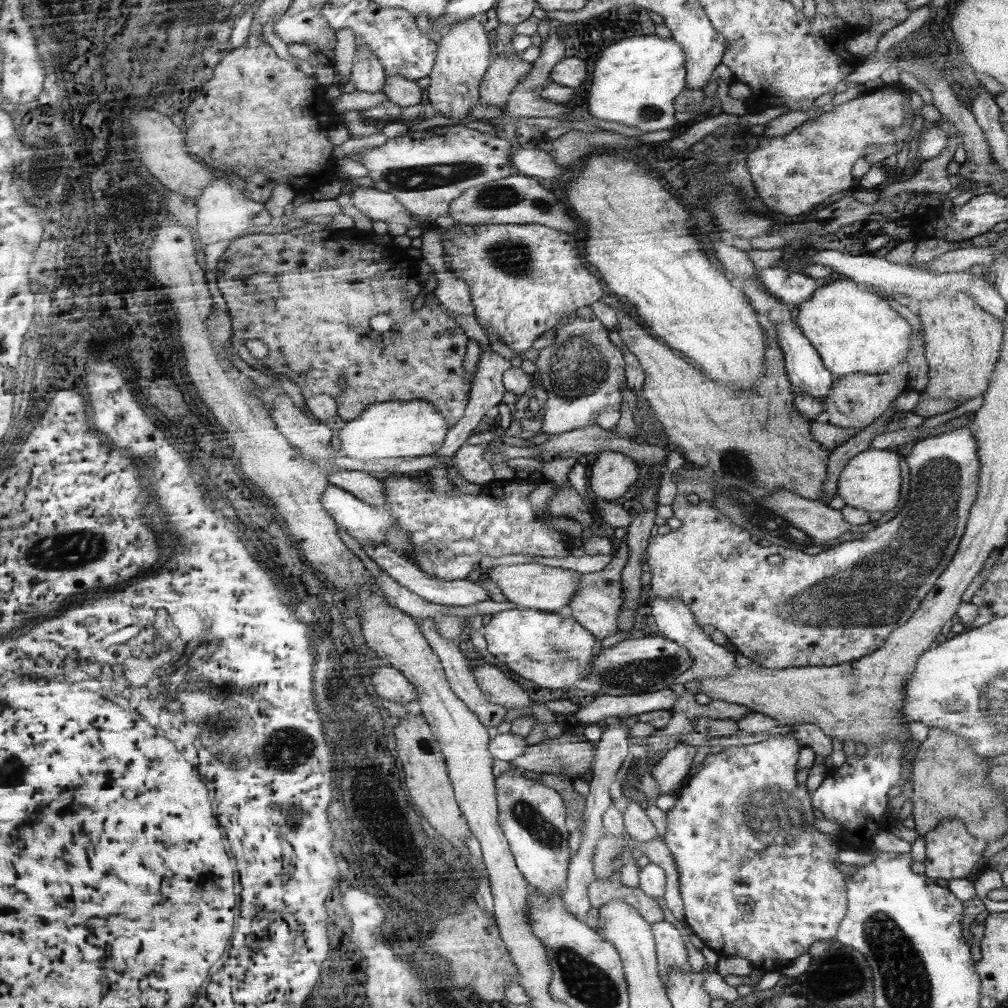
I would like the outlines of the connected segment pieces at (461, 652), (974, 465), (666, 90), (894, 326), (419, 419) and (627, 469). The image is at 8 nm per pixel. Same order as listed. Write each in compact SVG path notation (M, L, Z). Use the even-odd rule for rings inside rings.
M418 616L414 618L414 620L415 619L422 620L422 623L418 621L418 629L422 631L428 644L430 644L430 647L432 647L434 652L438 655L445 670L446 680L448 680L454 694L456 694L462 702L467 703L467 707L478 715L480 722L483 722L487 728L492 728L493 726L497 727L502 720L504 720L504 716L506 716L508 710L499 704L490 702L487 696L482 692L478 682L476 682L476 677L471 673L471 665L469 665L467 661L466 651L459 644L439 636L434 617Z
M967 426L954 430L952 433L940 434L936 437L918 441L912 445L912 452L906 457L911 472L911 487L902 511L890 519L890 521L877 525L868 532L864 532L866 533L864 539L854 539L836 546L830 546L829 549L816 555L807 554L802 548L784 548L772 544L764 547L756 544L756 542L752 542L750 540L750 533L743 526L736 524L724 511L721 511L713 505L713 500L715 500L715 494L713 493L715 492L715 478L710 472L704 468L689 469L676 482L677 495L671 504L673 516L682 522L681 526L664 535L655 532L650 538L649 545L645 550L644 562L648 564L650 567L649 571L652 573L652 592L658 598L665 598L666 600L677 598L681 600L692 611L692 614L696 616L696 623L703 626L705 624L714 626L718 632L722 632L722 634L728 637L730 643L736 647L736 652L742 653L745 657L750 658L752 662L768 669L779 670L810 666L836 666L867 657L875 653L876 650L879 650L896 629L900 629L900 626L904 626L906 622L911 620L911 616L922 604L923 598L930 594L934 586L938 584L938 578L947 569L954 553L957 551L968 522L970 509L976 500L979 485L981 464L977 441L972 434ZM689 493L694 493L699 496L700 501L697 505L692 505L692 503L686 500L685 496ZM771 554L781 554L784 557L784 562L778 566L770 564L767 558Z
M640 34L624 38L604 50L600 60L596 61L592 72L592 84L588 99L588 110L594 118L612 122L623 122L635 126L643 132L654 132L672 128L674 124L674 98L684 90L684 62L687 62L684 46L674 37L665 39L660 35Z
M845 278L819 287L812 299L798 304L799 313L795 321L832 374L886 373L888 368L904 363L906 354L910 352L912 326L888 305L888 300L871 289L851 285Z
M420 399L409 400L409 401L388 401L388 402L378 402L368 406L366 410L360 416L357 416L354 420L345 420L344 426L338 429L339 434L335 436L335 446L337 448L338 455L346 454L347 457L355 458L358 460L380 460L380 458L404 458L404 456L428 456L435 454L437 450L444 445L445 438L448 437L450 426L449 422L444 418L444 414L440 412L435 406L435 404L430 401L423 401Z
M612 449L601 450L591 469L588 486L595 494L594 500L598 497L604 498L604 501L620 499L640 478L638 461Z

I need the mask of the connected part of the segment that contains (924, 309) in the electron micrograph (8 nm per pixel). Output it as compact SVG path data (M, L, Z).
M964 293L920 301L918 316L929 364L929 381L923 391L925 396L943 396L961 402L985 393L1001 353L1003 322L980 308L974 297Z

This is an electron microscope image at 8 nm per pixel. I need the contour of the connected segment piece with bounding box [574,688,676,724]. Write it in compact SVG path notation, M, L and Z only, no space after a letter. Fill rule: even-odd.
M664 688L658 692L626 694L625 696L599 694L582 702L582 707L574 715L580 722L600 724L606 716L622 718L660 709L671 710L674 703L676 703L676 696L670 688Z

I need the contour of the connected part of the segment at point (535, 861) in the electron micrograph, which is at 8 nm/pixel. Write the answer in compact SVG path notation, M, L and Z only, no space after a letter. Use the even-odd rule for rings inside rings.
M519 768L512 769L495 778L498 792L499 825L508 838L518 867L532 888L540 892L562 894L567 888L569 876L570 848L566 828L566 808L562 796L553 788L528 780Z

